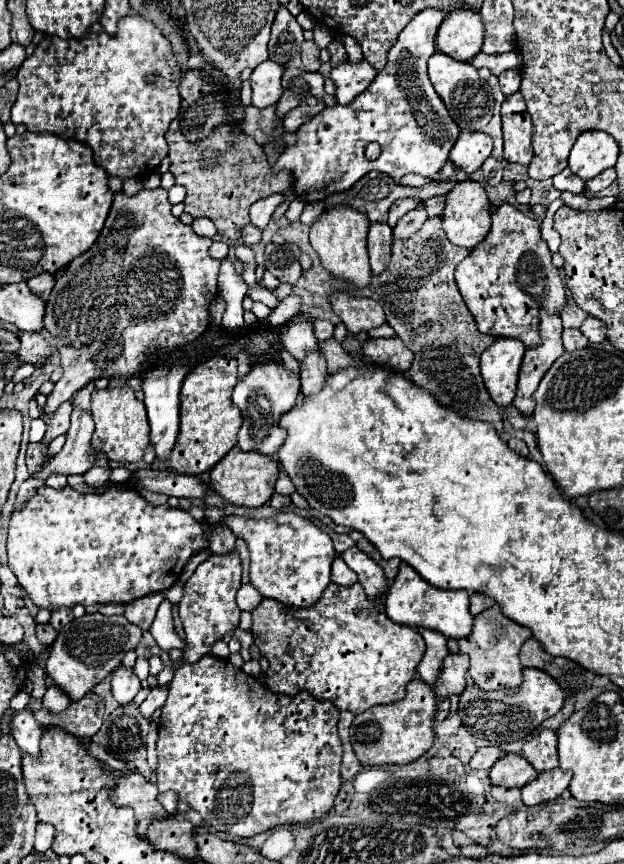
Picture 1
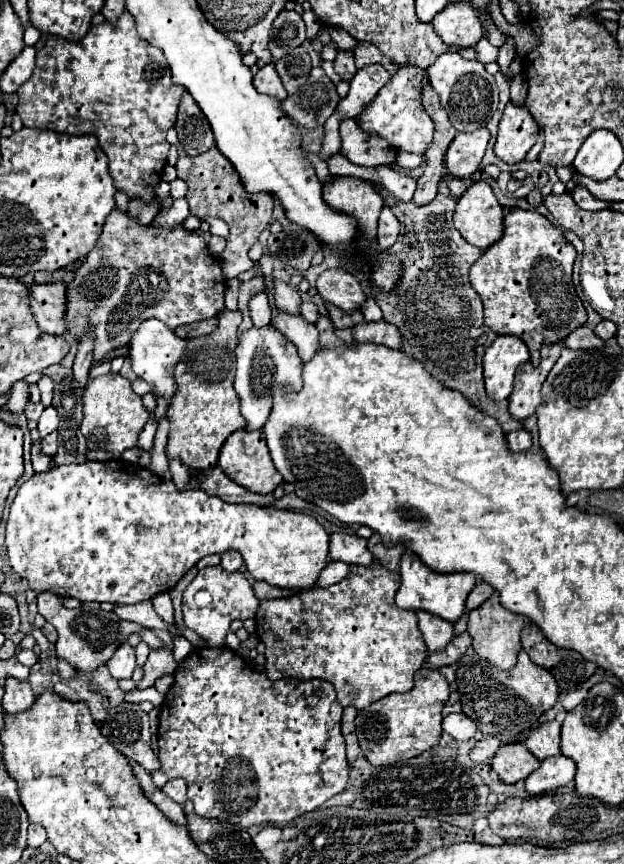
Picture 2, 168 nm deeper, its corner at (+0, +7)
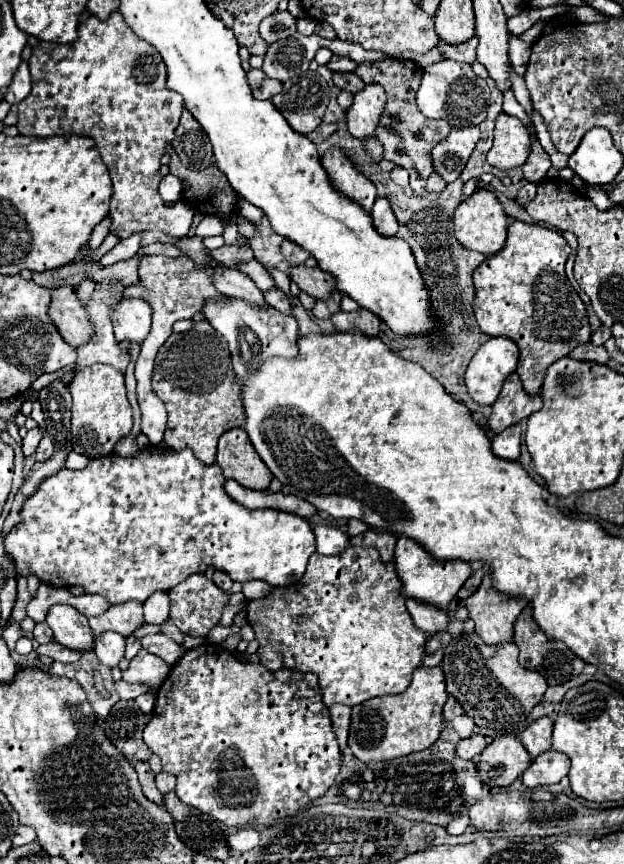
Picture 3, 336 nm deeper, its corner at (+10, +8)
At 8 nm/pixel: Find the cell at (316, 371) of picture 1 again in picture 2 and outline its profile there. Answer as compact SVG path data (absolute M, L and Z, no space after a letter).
M277 311L273 323L289 341L293 341L293 345L299 349L299 357L303 359L303 363L311 361L313 355L319 351L319 331L301 315L287 315Z

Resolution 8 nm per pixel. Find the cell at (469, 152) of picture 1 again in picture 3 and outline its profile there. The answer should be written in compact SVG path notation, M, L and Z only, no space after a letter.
M479 126L453 128L449 136L433 148L435 172L439 172L445 182L455 182L457 176L463 172L477 142L479 142Z

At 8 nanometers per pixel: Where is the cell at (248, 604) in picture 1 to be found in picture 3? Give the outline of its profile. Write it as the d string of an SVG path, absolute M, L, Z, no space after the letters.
M247 582L247 584L243 584L241 592L245 594L247 600L253 600L253 598L263 598L265 594L269 594L271 586L267 586L265 582Z

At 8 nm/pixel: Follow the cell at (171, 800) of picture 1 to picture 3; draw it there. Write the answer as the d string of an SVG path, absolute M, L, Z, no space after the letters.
M159 772L157 778L155 778L155 784L157 784L161 794L167 794L167 792L171 792L175 788L175 776L167 774L167 772Z

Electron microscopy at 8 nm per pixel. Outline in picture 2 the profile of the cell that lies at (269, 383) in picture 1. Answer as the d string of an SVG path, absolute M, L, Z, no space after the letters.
M253 327L239 335L239 345L235 349L237 371L235 371L235 391L241 399L241 413L247 419L247 431L263 429L271 413L273 391L277 389L301 389L301 369L303 361L297 355L297 347L287 341L275 327Z

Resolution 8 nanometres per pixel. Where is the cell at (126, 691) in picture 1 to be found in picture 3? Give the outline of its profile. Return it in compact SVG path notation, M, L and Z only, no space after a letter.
M107 630L95 638L95 652L105 666L115 668L125 654L125 638L117 632Z

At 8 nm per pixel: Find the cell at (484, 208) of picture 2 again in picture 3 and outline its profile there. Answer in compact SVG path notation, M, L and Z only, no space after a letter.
M477 190L469 200L461 202L459 208L455 210L455 238L459 240L461 246L469 250L477 250L485 256L493 256L499 250L503 250L505 240L507 240L507 214L497 200L497 196L489 190Z

